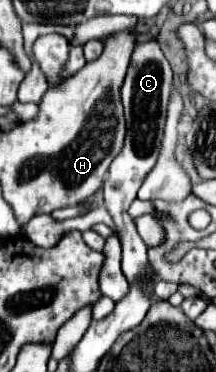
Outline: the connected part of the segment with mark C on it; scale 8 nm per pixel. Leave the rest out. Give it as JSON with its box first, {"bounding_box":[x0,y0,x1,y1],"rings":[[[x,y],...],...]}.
{"bounding_box":[104,39,172,281],"rings":[[[156,39],[138,43],[134,47],[128,75],[122,85],[122,103],[124,103],[124,115],[126,115],[126,143],[118,157],[112,161],[108,169],[108,177],[104,183],[104,205],[120,231],[120,243],[122,243],[122,273],[126,279],[138,281],[148,277],[150,267],[148,263],[148,245],[138,235],[134,221],[126,213],[130,203],[136,199],[136,191],[142,185],[142,179],[150,173],[150,167],[154,167],[158,159],[158,149],[164,133],[164,121],[166,121],[166,107],[168,97],[172,93],[172,69],[168,59],[164,57],[160,43]]]}

